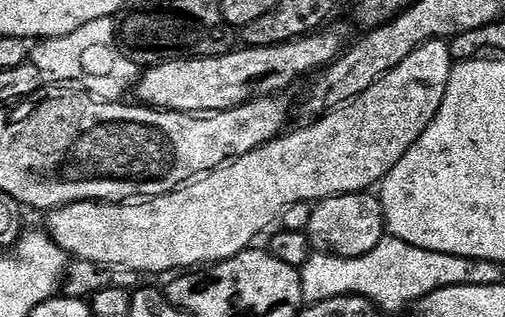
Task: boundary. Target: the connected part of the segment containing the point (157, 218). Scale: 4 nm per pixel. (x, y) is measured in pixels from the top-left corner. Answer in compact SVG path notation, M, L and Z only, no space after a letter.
M430 39L414 49L406 61L390 69L386 77L374 81L362 97L339 107L337 111L331 111L324 118L300 125L304 127L297 131L289 130L266 145L255 147L250 153L225 163L217 171L209 171L207 175L171 191L169 195L126 203L71 203L58 207L47 216L46 234L63 249L65 256L73 260L85 259L102 269L121 267L124 271L160 275L163 271L180 273L185 269L200 269L220 263L249 250L255 244L252 242L292 205L312 205L335 195L364 193L379 185L386 173L390 173L402 157L406 157L410 145L422 137L430 121L434 121L442 105L442 97L446 97L453 66L451 46L445 40Z

